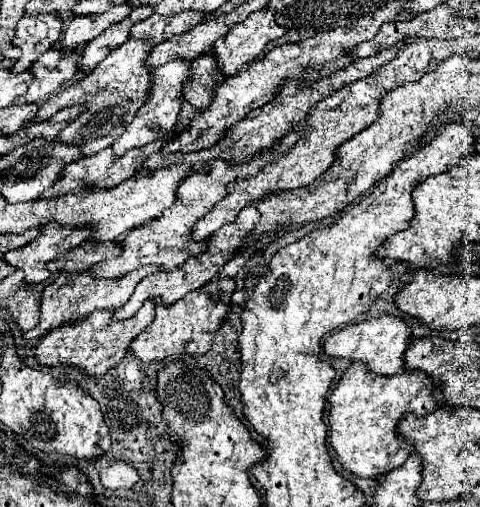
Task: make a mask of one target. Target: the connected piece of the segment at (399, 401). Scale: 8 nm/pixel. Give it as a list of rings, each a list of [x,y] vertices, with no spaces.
[[[352,363],[348,367],[348,371],[342,375],[336,389],[328,397],[328,403],[330,403],[330,417],[328,417],[330,443],[338,455],[338,461],[342,463],[346,471],[358,477],[366,477],[366,479],[380,479],[388,471],[400,467],[410,457],[412,445],[406,439],[400,439],[396,435],[398,419],[408,413],[422,417],[422,415],[432,413],[438,407],[432,399],[432,383],[422,371],[404,371],[394,377],[378,377],[378,375],[368,373],[364,363]]]

